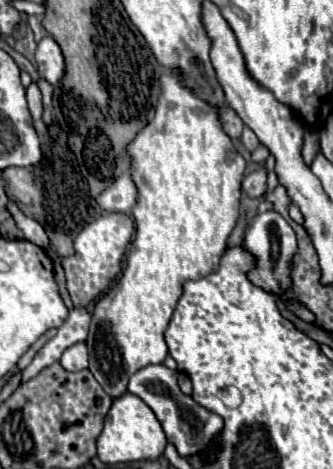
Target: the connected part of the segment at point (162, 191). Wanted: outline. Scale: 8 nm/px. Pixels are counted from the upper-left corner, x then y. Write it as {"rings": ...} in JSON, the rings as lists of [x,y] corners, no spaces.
{"rings":[[[174,66],[160,76],[162,94],[150,124],[146,124],[130,142],[130,174],[138,186],[138,202],[132,210],[136,222],[136,236],[126,256],[126,268],[122,270],[116,286],[102,294],[94,302],[92,322],[88,332],[88,370],[98,384],[118,398],[126,392],[128,376],[148,364],[160,364],[168,346],[164,342],[164,330],[168,328],[176,300],[182,296],[182,284],[186,280],[198,280],[212,274],[220,266],[220,258],[226,250],[226,240],[238,222],[240,208],[240,180],[244,176],[246,162],[236,152],[232,138],[222,130],[220,110],[208,102],[202,102],[184,82],[184,70]]]}

